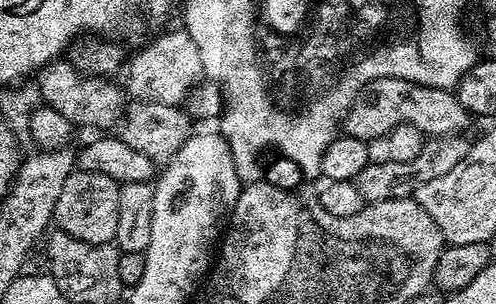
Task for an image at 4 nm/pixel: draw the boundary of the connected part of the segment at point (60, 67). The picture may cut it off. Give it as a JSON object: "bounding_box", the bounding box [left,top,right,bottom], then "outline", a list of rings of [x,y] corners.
{"bounding_box":[35,59,127,131],"outline":[[[58,59],[47,63],[35,77],[36,88],[41,90],[42,102],[48,108],[59,111],[63,119],[74,126],[86,125],[93,131],[109,131],[116,126],[126,104],[127,97],[120,84],[112,85],[109,79],[86,79],[73,67],[72,61]]]}

